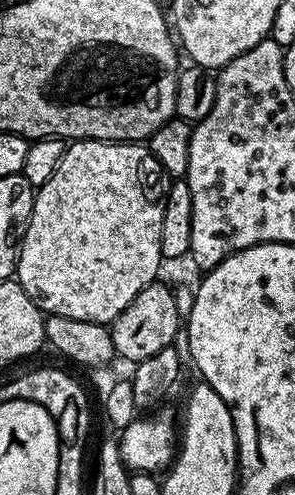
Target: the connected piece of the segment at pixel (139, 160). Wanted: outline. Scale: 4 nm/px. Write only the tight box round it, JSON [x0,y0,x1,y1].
[17,140,165,325]

